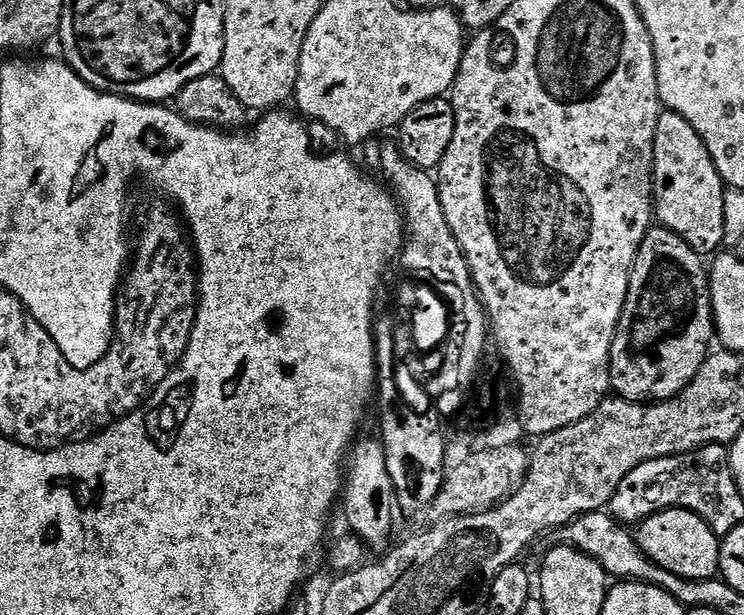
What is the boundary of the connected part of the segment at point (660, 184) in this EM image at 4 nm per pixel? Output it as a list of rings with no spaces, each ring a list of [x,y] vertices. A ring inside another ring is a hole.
[[[667,110],[661,111],[658,118],[653,142],[654,158],[654,216],[655,219],[664,226],[677,227],[677,218],[683,214],[680,222],[684,226],[696,226],[697,230],[690,236],[691,243],[697,249],[704,250],[708,244],[714,248],[721,247],[724,241],[724,216],[725,216],[725,193],[726,185],[724,180],[717,172],[713,159],[710,158],[709,150],[701,136],[697,134],[693,126],[686,122],[681,115]]]

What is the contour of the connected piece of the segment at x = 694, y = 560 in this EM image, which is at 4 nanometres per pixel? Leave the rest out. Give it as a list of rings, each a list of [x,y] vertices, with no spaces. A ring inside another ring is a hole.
[[[668,508],[643,520],[638,528],[638,543],[645,555],[670,574],[684,580],[711,580],[720,571],[721,537],[715,536],[708,524],[711,523],[695,512]]]

